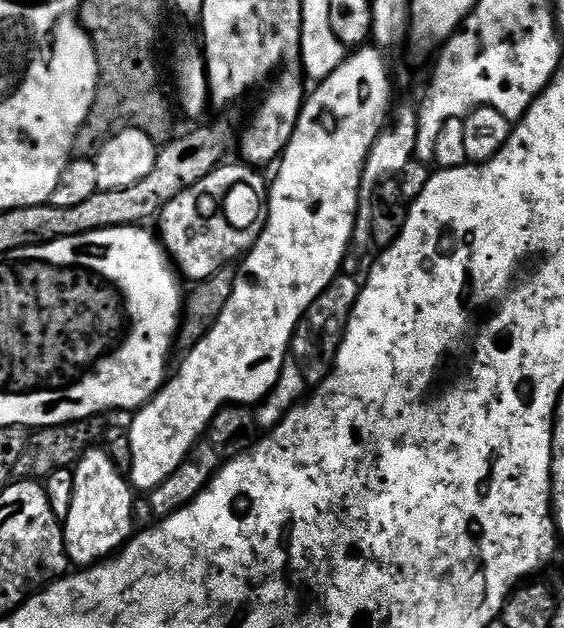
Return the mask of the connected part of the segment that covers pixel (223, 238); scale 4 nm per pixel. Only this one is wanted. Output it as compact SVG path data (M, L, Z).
M231 163L220 164L197 186L177 194L157 217L157 235L184 281L198 282L234 265L250 252L267 224L268 181L258 167Z

